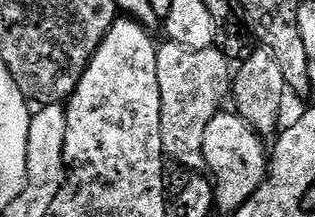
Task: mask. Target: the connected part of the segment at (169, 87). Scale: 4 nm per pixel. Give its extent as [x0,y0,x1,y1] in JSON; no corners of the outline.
[157,42,231,169]

